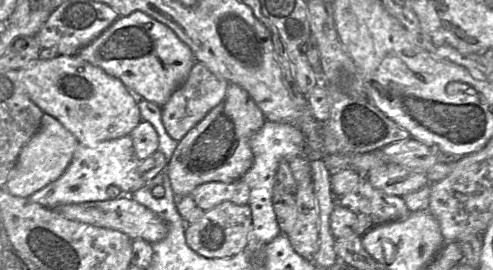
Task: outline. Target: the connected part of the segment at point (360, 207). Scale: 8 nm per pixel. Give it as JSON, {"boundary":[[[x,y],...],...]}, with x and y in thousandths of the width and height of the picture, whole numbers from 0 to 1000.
{"boundary":[[[740,659],[712,711],[682,737],[720,793],[720,863],[728,874],[767,833],[817,815],[832,793],[817,730],[779,715]]]}

